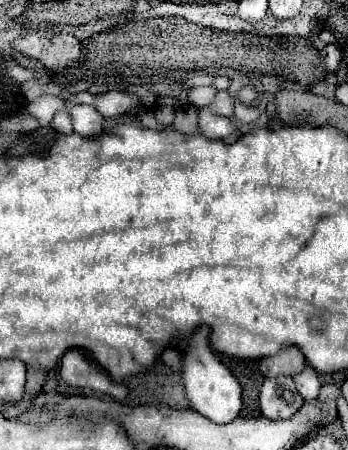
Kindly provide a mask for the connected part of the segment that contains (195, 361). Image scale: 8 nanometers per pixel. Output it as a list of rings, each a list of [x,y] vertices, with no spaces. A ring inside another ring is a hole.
[[[200,328],[190,340],[188,340],[188,348],[184,354],[184,386],[186,386],[186,396],[192,404],[192,408],[196,412],[200,412],[202,416],[220,422],[220,424],[228,424],[232,422],[240,410],[242,410],[242,388],[238,384],[238,380],[232,376],[232,372],[220,362],[220,358],[210,350],[208,346],[208,330]]]

